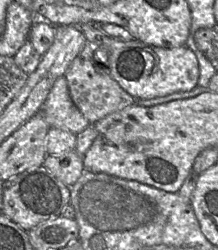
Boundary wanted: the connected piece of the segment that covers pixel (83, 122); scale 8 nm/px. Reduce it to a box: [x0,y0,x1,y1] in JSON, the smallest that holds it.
[40,77,90,135]

